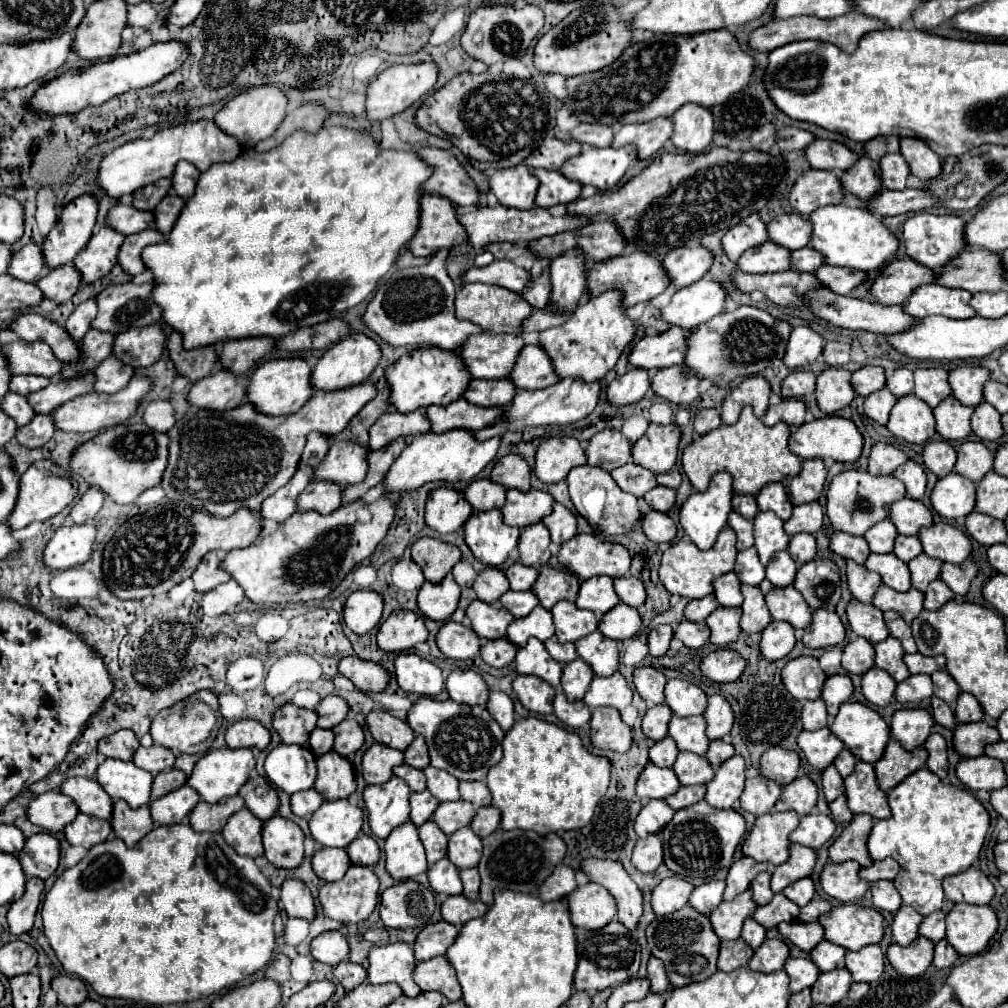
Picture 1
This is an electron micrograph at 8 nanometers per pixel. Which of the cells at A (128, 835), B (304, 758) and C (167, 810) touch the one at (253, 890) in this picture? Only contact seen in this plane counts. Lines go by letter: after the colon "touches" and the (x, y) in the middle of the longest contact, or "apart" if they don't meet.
A: touches (136, 843)
B: apart
C: touches (170, 824)

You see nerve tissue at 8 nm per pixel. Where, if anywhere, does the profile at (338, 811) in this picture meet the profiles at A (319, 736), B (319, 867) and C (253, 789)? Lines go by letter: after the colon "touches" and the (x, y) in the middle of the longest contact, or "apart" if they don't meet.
A: apart
B: touches (334, 846)
C: apart

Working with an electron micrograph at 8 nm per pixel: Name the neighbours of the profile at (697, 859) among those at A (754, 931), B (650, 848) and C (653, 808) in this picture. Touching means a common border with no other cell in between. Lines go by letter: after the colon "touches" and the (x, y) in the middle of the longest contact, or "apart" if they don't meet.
A: apart
B: touches (662, 847)
C: touches (668, 823)

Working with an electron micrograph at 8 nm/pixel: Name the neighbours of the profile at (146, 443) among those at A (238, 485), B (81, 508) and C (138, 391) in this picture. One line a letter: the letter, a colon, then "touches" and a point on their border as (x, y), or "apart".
A: touches (167, 458)
B: touches (99, 488)
C: touches (112, 427)

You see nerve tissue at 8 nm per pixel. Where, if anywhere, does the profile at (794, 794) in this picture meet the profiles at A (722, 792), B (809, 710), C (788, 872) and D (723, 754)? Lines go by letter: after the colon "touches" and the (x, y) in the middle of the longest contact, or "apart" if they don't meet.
A: apart
B: apart
C: apart
D: apart

